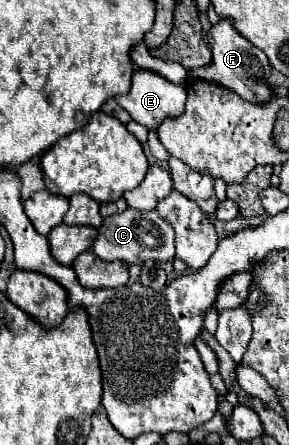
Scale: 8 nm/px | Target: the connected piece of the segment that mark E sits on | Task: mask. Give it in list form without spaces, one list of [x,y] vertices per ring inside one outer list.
[[[136,68],[132,76],[132,88],[124,96],[114,96],[114,100],[130,114],[132,120],[140,122],[146,128],[156,128],[168,116],[180,116],[186,102],[186,88],[182,84],[172,84],[160,74],[144,68]]]

